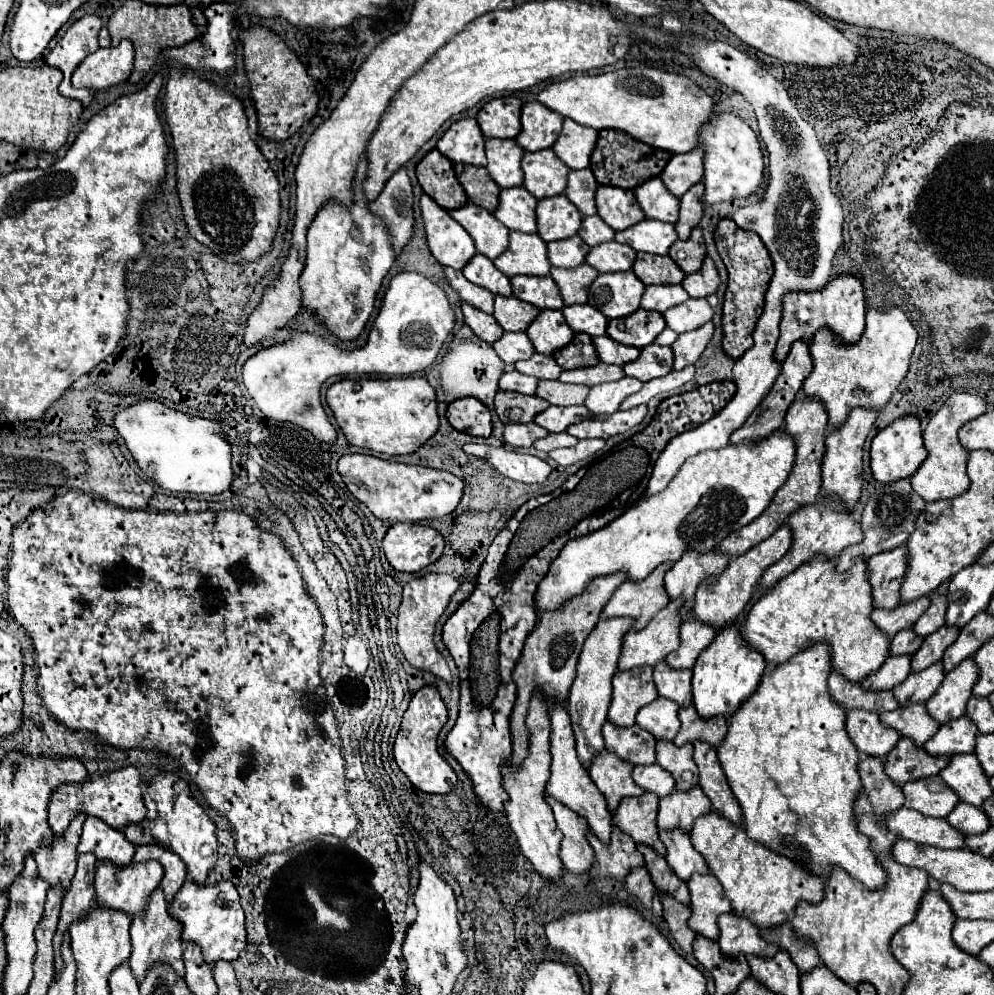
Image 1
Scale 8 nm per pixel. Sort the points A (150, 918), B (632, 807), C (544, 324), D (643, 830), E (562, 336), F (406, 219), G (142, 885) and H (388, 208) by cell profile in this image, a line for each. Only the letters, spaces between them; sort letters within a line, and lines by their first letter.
A
B D
C E
F H
G

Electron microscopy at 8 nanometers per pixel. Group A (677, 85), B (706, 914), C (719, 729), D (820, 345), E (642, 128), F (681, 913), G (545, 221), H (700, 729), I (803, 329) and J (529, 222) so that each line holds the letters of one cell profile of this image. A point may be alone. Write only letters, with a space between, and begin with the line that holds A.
A E
B
C H
D
F
G
I
J

